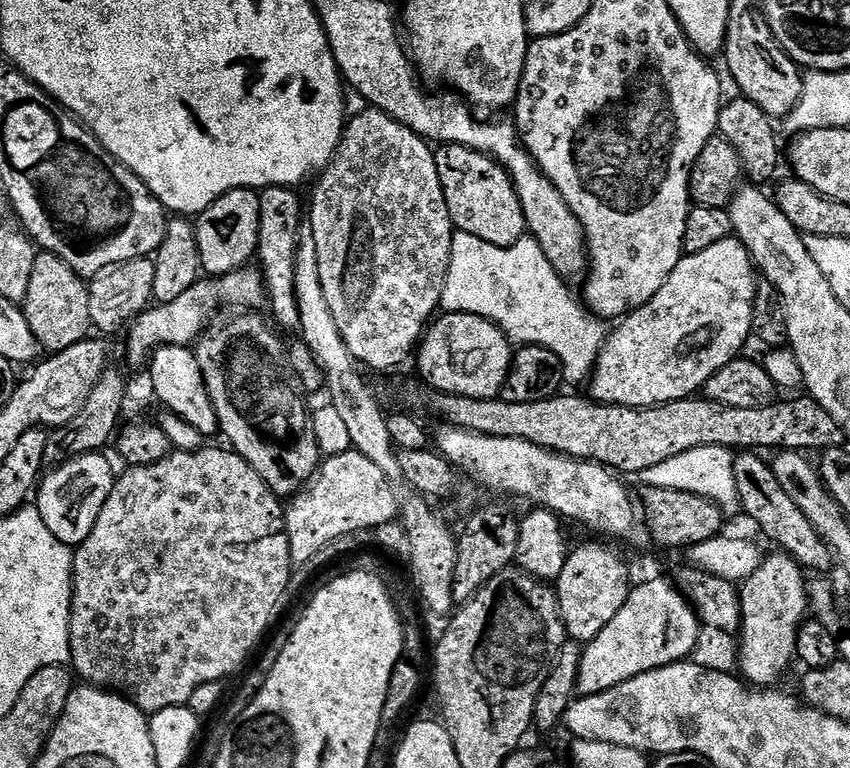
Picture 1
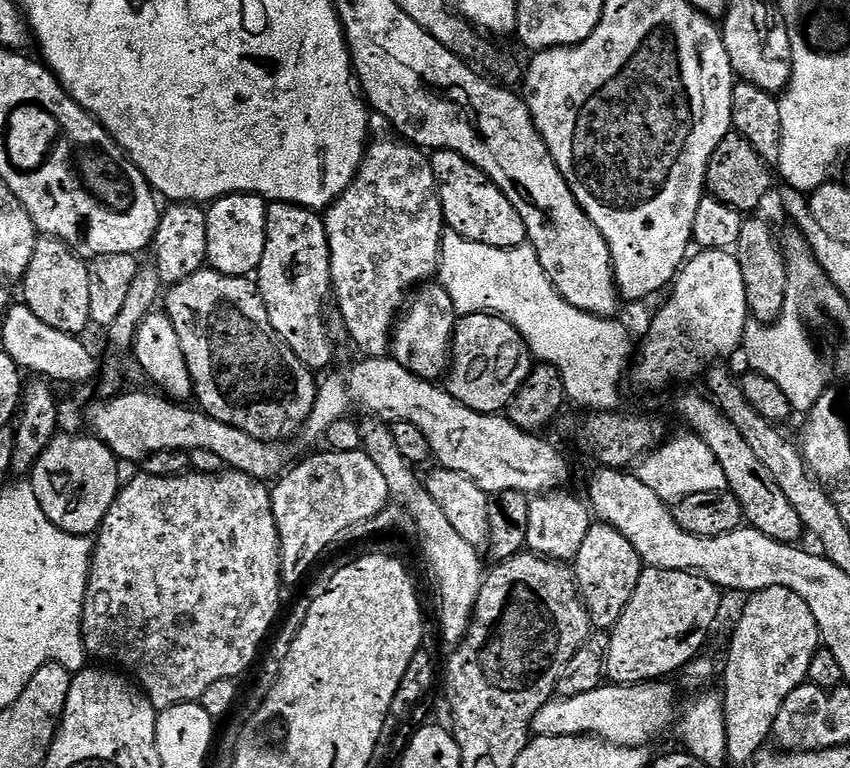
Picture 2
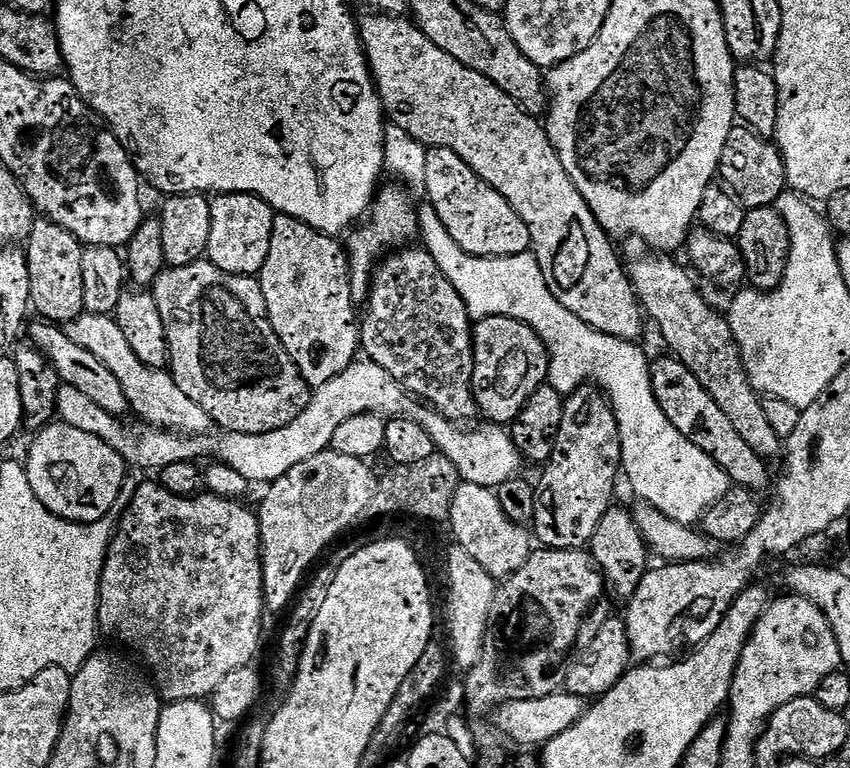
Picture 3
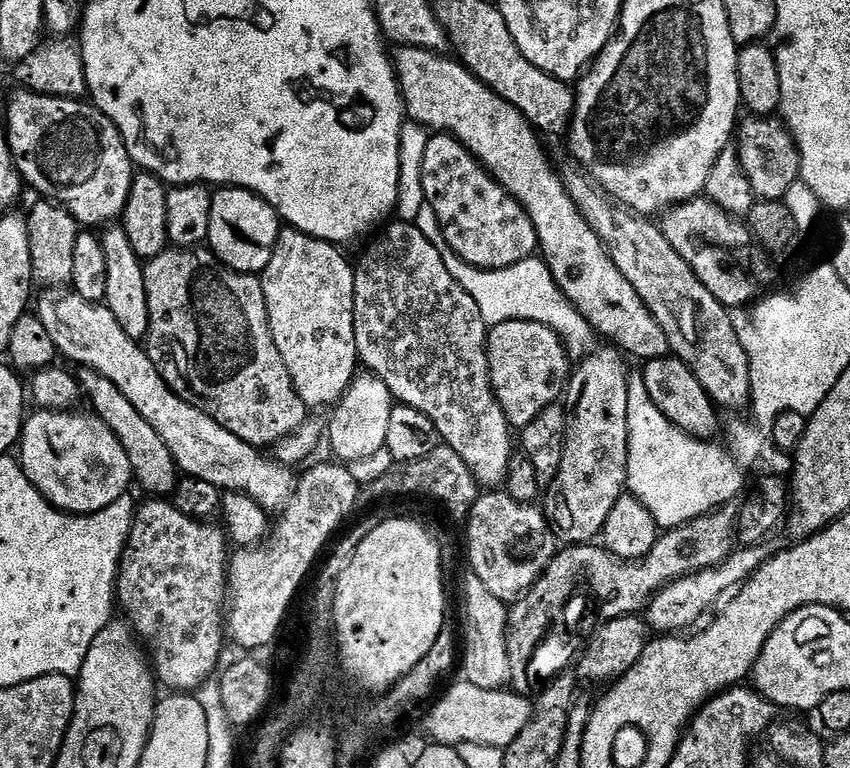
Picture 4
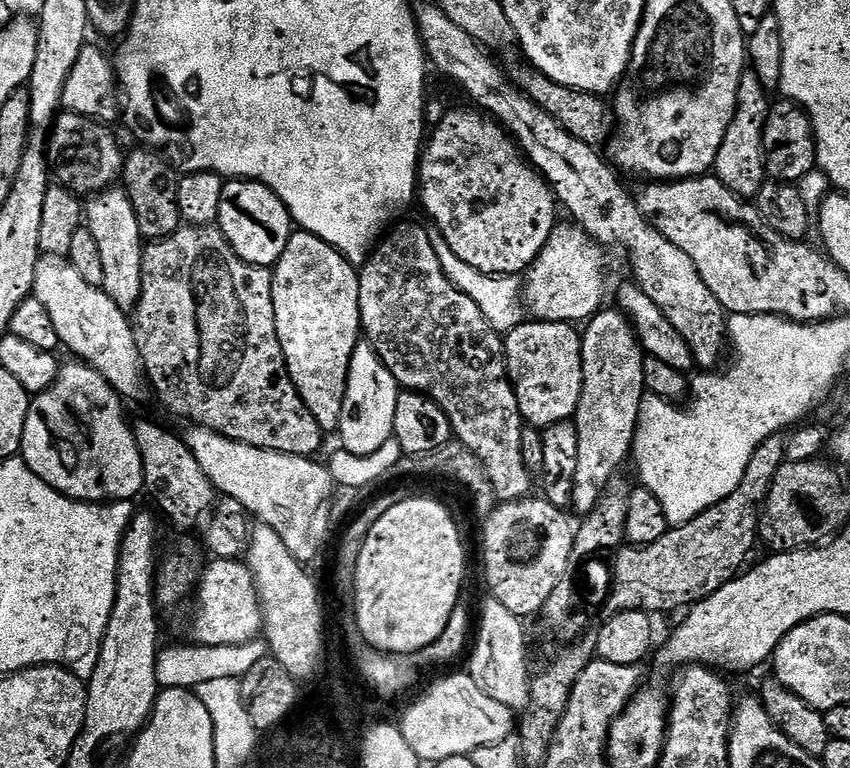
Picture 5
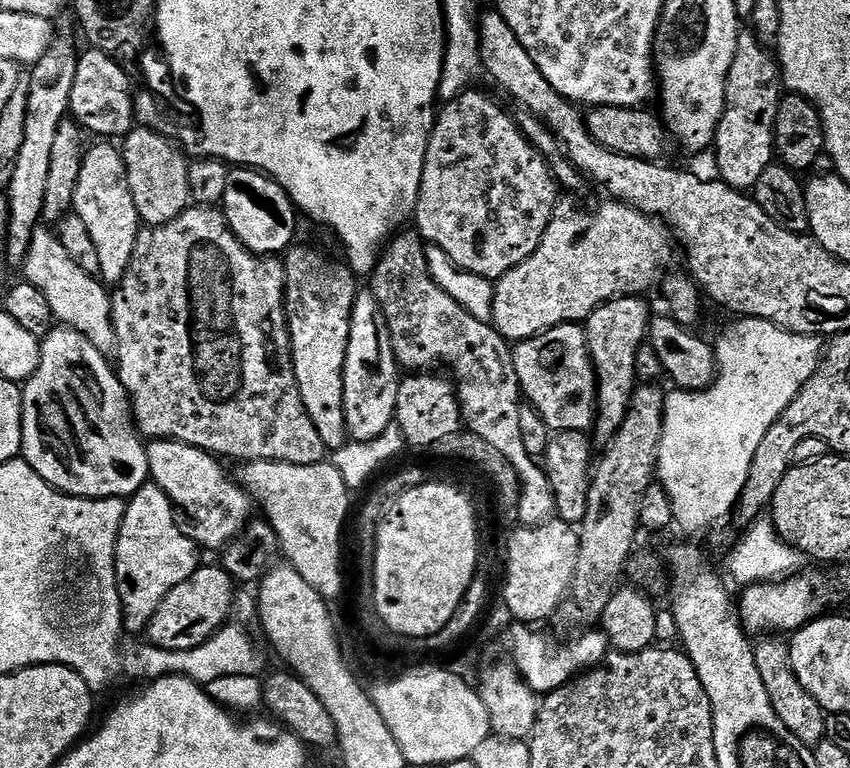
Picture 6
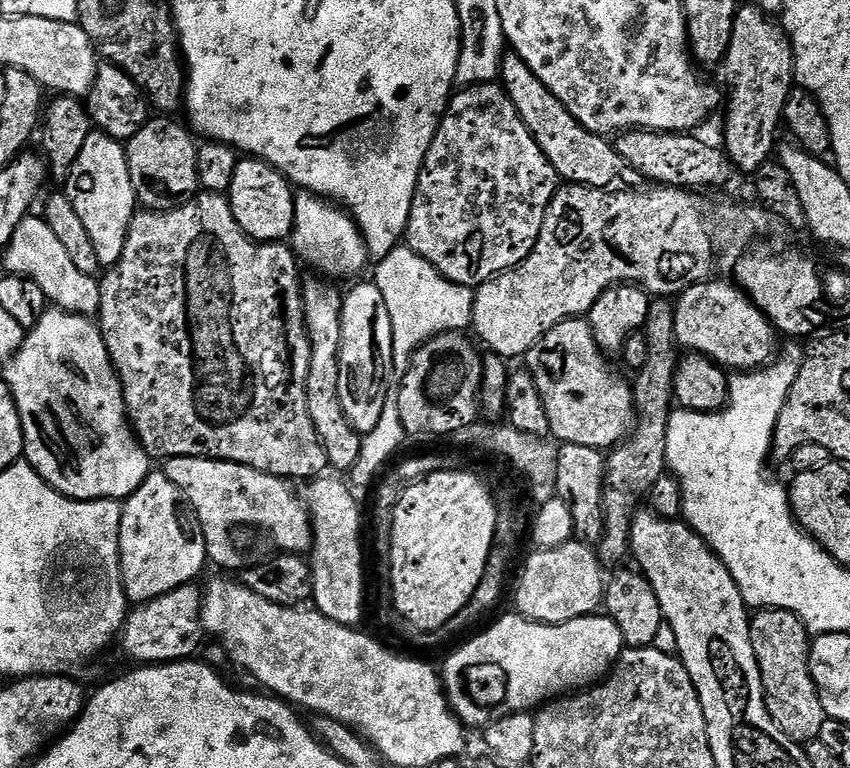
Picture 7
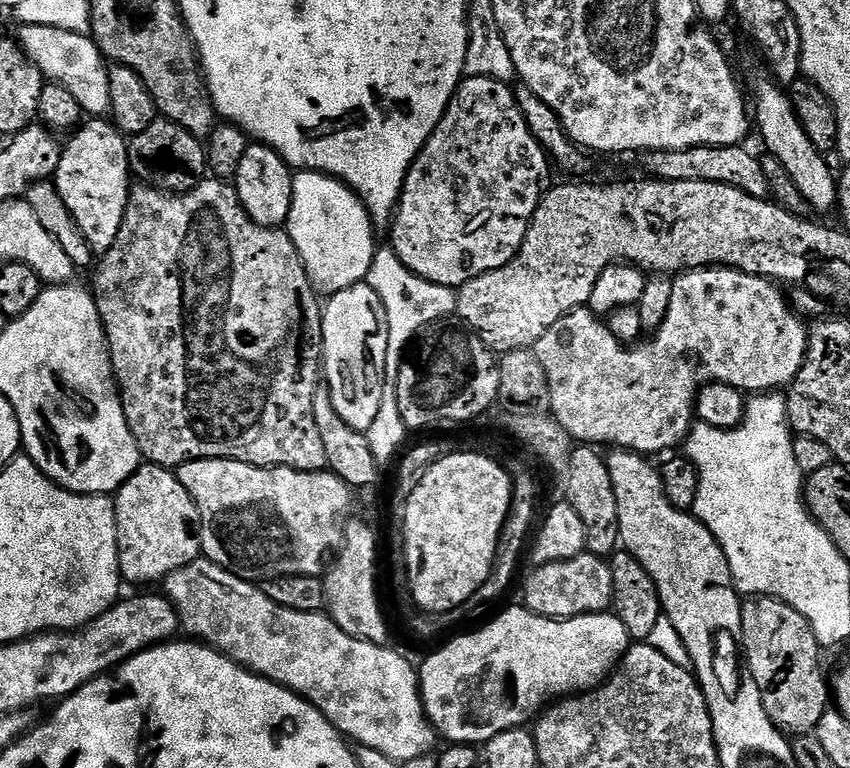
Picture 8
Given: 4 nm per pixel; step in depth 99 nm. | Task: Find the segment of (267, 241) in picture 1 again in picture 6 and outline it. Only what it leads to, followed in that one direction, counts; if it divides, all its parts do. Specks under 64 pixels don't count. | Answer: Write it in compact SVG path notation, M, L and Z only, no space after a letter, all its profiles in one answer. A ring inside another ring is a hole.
M289 247L282 260L284 265L282 301L284 300L284 308L288 311L288 340L292 343L290 376L296 389L300 391L300 400L304 404L310 422L314 422L314 430L318 430L318 438L322 438L325 449L335 450L343 447L349 439L348 427L344 421L344 363L350 342L352 307L356 305L358 295L356 289L358 280L343 263L335 264L312 248L296 247Z

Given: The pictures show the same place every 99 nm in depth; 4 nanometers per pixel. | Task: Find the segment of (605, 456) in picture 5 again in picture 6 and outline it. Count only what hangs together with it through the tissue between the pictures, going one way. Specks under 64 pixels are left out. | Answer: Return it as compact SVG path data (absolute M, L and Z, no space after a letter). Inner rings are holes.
M635 296L616 297L608 300L589 313L584 322L588 354L593 366L594 389L594 432L608 440L619 430L630 404L636 381L636 362L641 342L645 341L650 324L648 306Z

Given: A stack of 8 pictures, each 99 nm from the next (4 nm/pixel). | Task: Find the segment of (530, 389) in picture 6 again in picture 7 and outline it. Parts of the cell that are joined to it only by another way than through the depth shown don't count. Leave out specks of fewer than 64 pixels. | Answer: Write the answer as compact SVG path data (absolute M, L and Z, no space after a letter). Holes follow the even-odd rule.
M584 318L556 324L529 350L526 369L533 376L545 406L548 431L557 441L611 450L632 432L637 416L633 385L604 360L608 361Z

